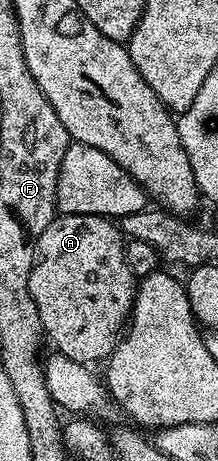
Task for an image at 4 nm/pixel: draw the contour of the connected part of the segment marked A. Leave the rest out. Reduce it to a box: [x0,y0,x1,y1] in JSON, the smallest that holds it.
[30,214,138,365]

